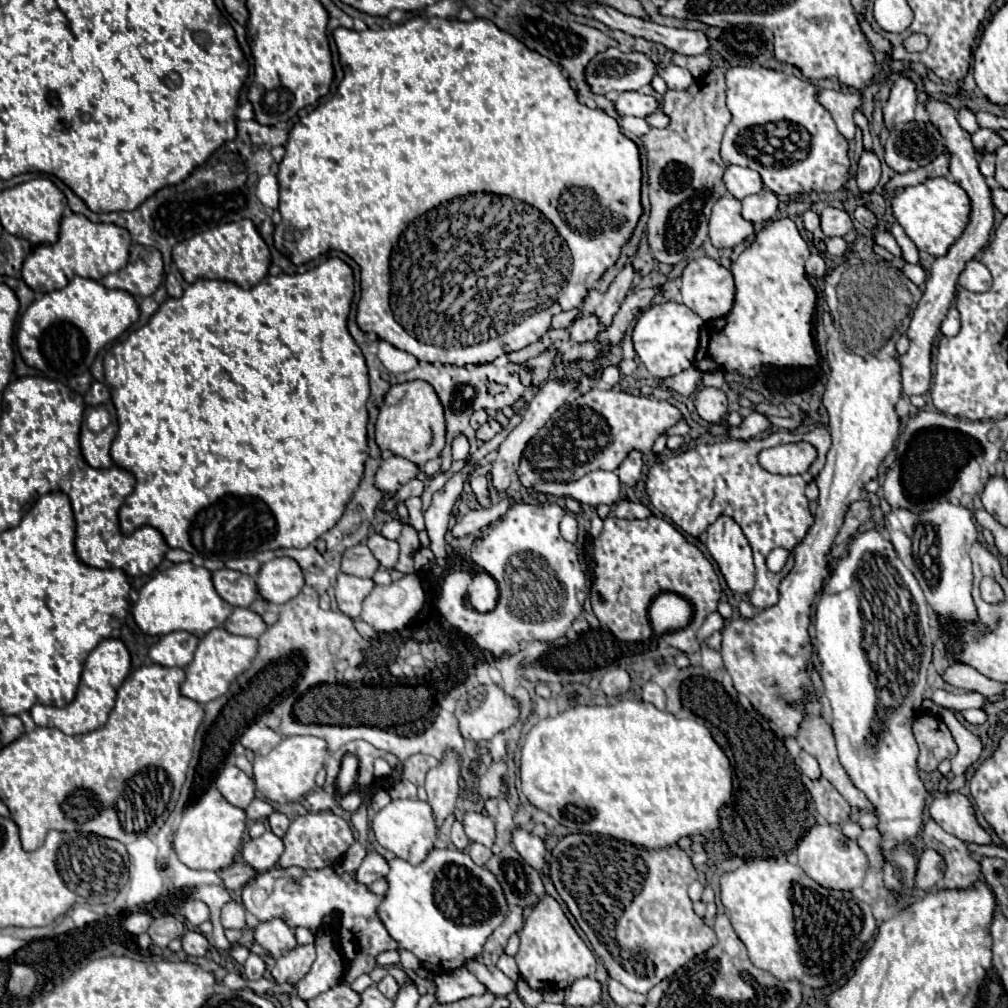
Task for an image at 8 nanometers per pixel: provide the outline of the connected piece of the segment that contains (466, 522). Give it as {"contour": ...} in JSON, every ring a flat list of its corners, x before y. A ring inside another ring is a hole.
{"contour":[[508,496,503,499,497,498,497,504,483,510,472,510,464,517,457,520,456,525,451,530,451,534,455,538,461,538,468,534,479,535,479,532,484,530,489,523,500,518,506,513,510,507,512,499]]}

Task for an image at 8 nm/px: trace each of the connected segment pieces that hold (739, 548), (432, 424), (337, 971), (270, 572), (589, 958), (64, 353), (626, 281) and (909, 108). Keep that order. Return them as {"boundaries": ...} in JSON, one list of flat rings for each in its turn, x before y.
{"boundaries":[[[718,517,706,531,706,547,730,591,734,595,750,593,754,587,752,549,738,523,730,517]],[[406,381,390,387,384,395,384,403,380,407,374,439,380,451,390,451,392,455,404,457,418,467,424,467,426,461,436,459,444,449,444,411,438,401,434,387,426,381]],[[328,915,322,921,322,929,316,933,316,961,312,963,310,971,296,983,298,989,298,997,308,1001,324,991,328,991,330,987,338,985,344,977,346,965,344,965,344,957,338,951,336,945,336,935,334,935,334,917]],[[280,557,264,563,256,575,258,595,266,603,282,605,292,597,296,597,302,585,304,585,302,569,294,559,288,557]],[[546,895,530,911,530,915,526,917,526,925,518,931,518,937,520,937,520,949,516,953,516,965,520,969,520,977,528,983,530,989,536,991,566,989,574,981,582,977,592,977,596,973,594,953,578,937,558,901,552,899,550,895]],[[74,277,64,289,42,295,26,309,16,333,18,353,28,367,42,371,52,381,64,383,74,375,86,373,96,353,138,321,138,315,138,305,130,293]],[[632,257,632,261,628,261,628,265,624,265,624,269,616,275,616,279,610,283,608,291,604,293,602,303,594,309,594,315,598,317,602,329,606,329,608,325,612,325,612,317,616,315,616,311,620,309,620,303,624,301,626,293,630,291,632,279,634,279,634,257]],[[900,77,890,91,890,97,884,107,886,127,896,127,914,119,916,107,916,83,910,77]]]}

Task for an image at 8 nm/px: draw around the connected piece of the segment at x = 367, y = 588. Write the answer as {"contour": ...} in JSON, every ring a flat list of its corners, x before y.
{"contour":[[338,575,336,581,336,601,338,601,338,609,356,619,360,617,360,605,362,599,372,591,374,581,372,579,362,579,362,577,352,577,352,575]]}

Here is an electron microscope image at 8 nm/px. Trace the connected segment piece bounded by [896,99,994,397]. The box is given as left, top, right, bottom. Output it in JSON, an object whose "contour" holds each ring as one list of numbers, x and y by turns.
{"contour":[[930,99,928,101,928,113,932,117,932,123,938,125,942,137,944,137,944,145,950,151,952,159,950,159,950,175,954,177,954,181,968,193,970,197,970,221,964,229,964,233,960,235,960,239,948,249,948,253,944,257,936,257,930,269,930,277,926,281,926,289,924,289,924,297,920,299,912,321,910,321,910,331,908,331,908,339,910,339,910,349,904,355,898,355,896,359,900,361,900,377,902,377,902,391,904,395,924,395,930,387,930,379,932,379,932,369,930,369,930,353,932,353,932,343,934,337,938,333,938,327,942,323,942,319,946,317,948,307,952,305,952,299,956,295,956,279,960,275,960,271,964,269,966,261,974,259,974,255,988,243,990,231,992,231,992,223,994,223,994,205,990,199,990,189,984,181,984,175,978,169,978,159,974,153,974,147,970,143,970,135,958,125,956,117,954,117,954,109,938,99]]}

